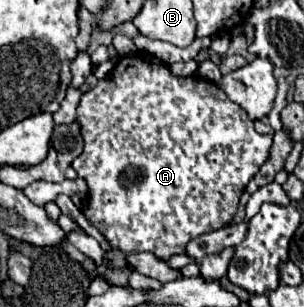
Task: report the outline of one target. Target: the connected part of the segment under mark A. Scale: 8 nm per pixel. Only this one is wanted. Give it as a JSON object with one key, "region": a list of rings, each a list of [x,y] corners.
{"region":[[[137,54],[137,56],[125,56],[119,58],[119,62],[115,64],[113,72],[109,78],[103,78],[97,82],[95,88],[91,88],[89,92],[83,94],[79,106],[77,106],[77,124],[81,128],[81,136],[83,136],[83,154],[77,156],[73,160],[73,168],[77,172],[79,178],[83,178],[89,186],[89,196],[87,196],[87,206],[83,210],[83,214],[99,228],[99,232],[109,240],[109,244],[113,246],[113,252],[107,254],[107,258],[117,266],[117,268],[127,268],[125,262],[125,254],[129,252],[151,252],[159,258],[169,258],[173,254],[183,254],[185,246],[189,240],[207,234],[209,230],[217,230],[221,226],[225,226],[237,212],[237,204],[239,198],[247,186],[247,182],[259,172],[261,164],[267,160],[269,156],[269,148],[271,148],[271,136],[261,136],[255,132],[253,120],[245,114],[245,110],[241,106],[237,106],[235,102],[231,102],[225,92],[209,82],[209,80],[201,80],[197,76],[173,76],[171,68],[149,54]]]}

